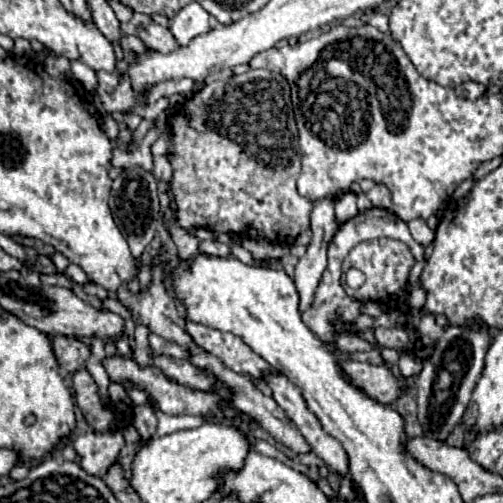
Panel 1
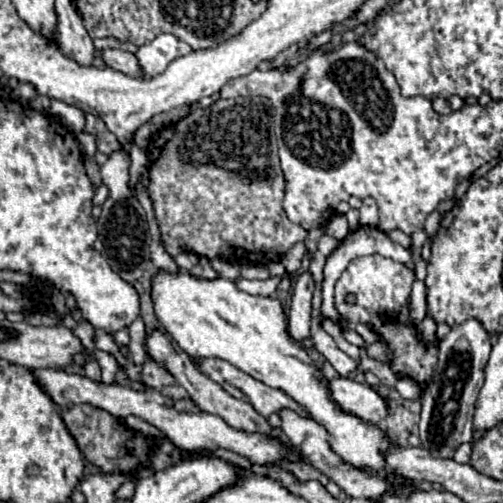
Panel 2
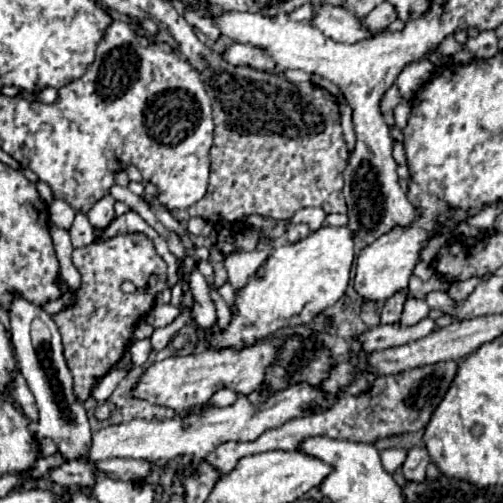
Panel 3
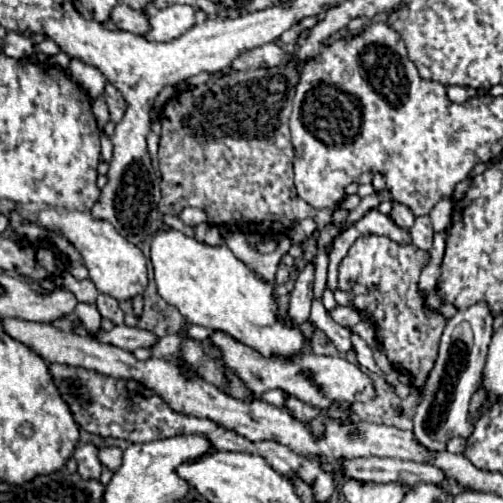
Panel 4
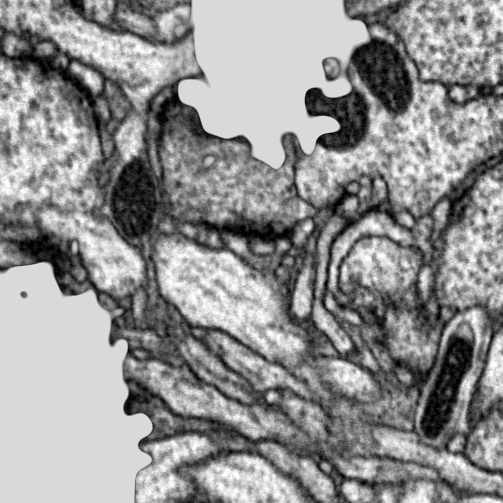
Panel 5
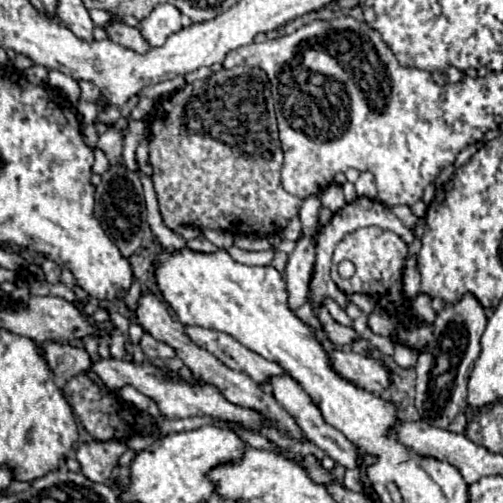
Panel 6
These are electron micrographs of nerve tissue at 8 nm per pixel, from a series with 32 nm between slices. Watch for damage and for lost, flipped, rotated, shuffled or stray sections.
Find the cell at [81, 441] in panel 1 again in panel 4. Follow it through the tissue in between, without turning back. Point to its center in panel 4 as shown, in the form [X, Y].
[87, 456]

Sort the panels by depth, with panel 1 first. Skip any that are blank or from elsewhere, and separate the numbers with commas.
1, 6, 2, 5, 4, 3

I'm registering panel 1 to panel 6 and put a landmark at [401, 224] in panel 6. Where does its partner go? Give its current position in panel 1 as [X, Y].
[412, 237]

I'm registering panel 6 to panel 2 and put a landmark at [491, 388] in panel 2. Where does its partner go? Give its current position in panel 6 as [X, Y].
[486, 360]

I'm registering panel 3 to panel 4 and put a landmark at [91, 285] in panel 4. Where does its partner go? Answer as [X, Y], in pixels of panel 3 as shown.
[411, 285]

